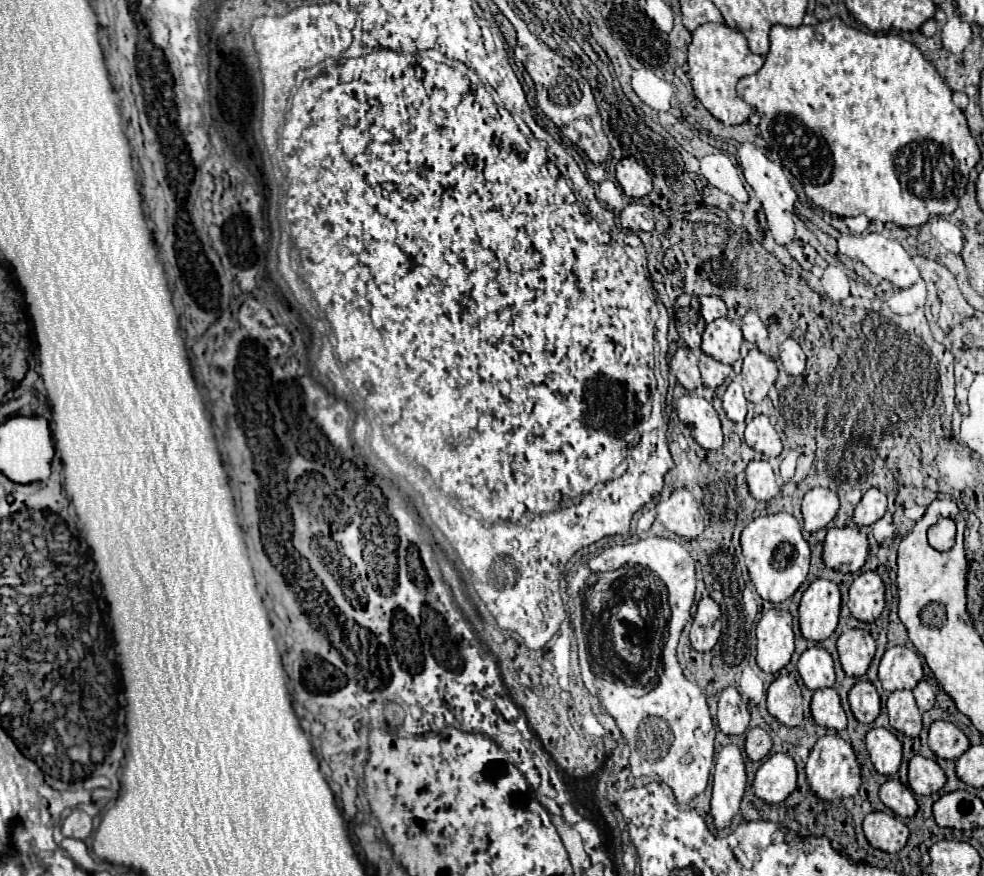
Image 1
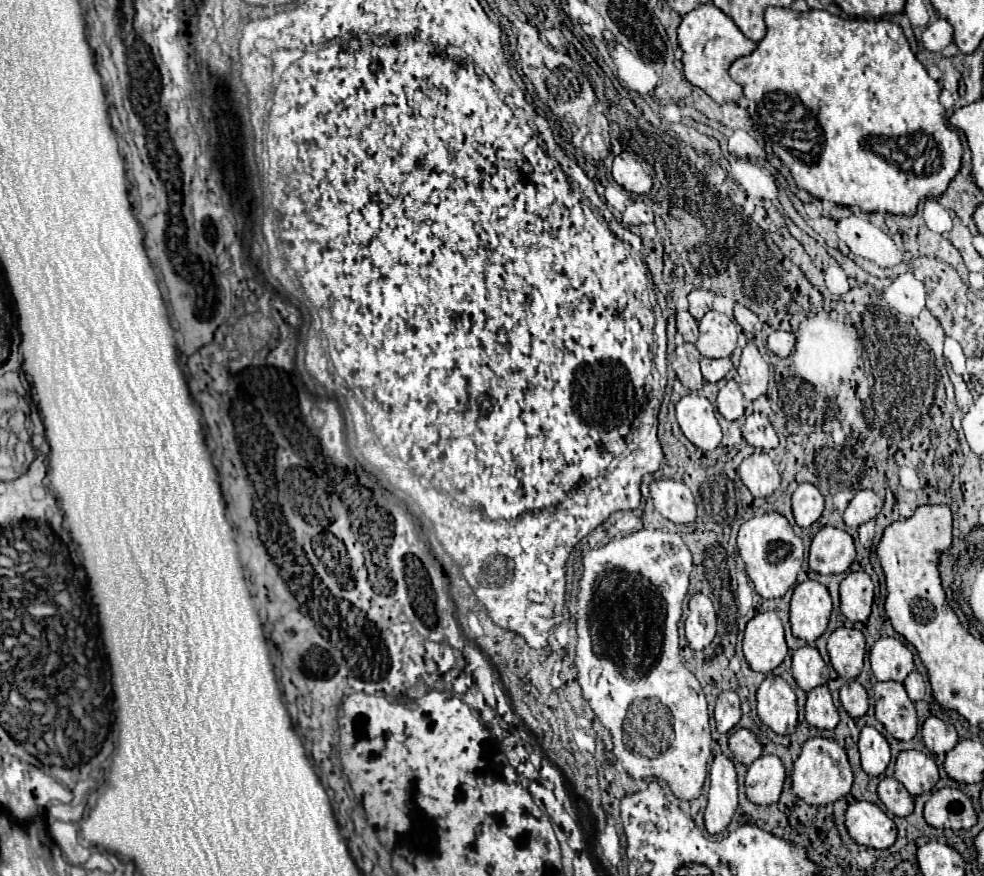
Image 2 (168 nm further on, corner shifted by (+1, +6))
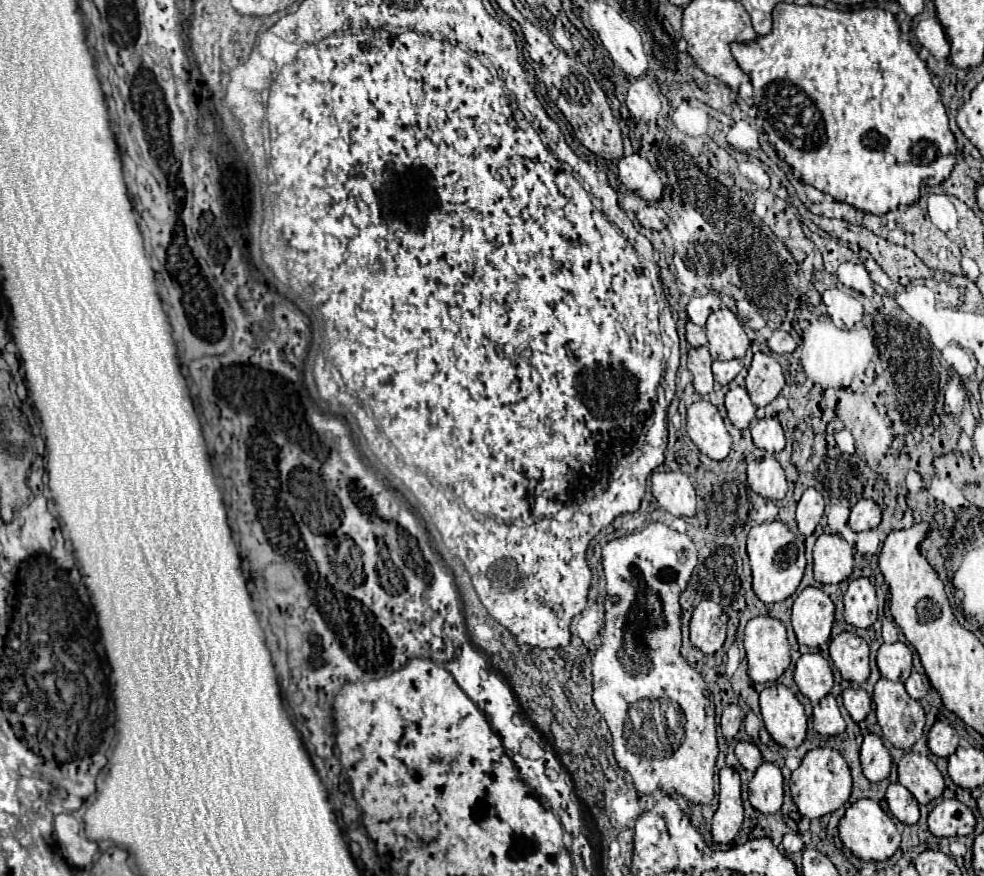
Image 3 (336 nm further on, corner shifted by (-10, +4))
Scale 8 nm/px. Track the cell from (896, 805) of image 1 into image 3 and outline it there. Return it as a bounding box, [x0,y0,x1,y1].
[887,783,919,825]

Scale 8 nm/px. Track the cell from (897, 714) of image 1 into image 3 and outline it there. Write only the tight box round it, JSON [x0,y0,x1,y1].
[873,679,925,751]

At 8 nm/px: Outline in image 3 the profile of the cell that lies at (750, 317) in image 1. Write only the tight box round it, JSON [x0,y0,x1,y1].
[737,299,765,331]

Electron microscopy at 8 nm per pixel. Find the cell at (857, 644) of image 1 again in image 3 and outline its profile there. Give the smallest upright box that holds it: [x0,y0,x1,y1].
[829,633,869,683]

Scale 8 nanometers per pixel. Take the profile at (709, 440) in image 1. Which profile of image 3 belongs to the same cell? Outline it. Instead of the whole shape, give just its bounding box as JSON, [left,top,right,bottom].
[687,401,731,461]

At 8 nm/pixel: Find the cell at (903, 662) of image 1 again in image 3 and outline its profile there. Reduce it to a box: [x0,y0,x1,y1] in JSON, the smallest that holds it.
[877,641,913,683]

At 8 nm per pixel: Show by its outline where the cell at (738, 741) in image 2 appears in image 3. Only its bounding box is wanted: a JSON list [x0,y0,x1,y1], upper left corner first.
[735,741,763,771]

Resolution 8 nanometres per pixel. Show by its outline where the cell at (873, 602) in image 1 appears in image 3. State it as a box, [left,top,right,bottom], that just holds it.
[843,577,877,629]

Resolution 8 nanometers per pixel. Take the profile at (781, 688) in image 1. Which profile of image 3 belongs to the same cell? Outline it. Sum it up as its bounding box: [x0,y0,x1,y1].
[761,685,807,749]

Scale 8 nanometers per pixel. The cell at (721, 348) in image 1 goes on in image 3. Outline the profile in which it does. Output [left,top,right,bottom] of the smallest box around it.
[707,309,749,361]

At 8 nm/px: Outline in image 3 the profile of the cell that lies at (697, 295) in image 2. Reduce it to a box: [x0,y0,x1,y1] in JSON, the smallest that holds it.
[687,293,719,325]

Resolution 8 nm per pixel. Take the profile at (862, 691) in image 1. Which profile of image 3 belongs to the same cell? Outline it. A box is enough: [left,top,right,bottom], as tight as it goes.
[843,685,871,723]

